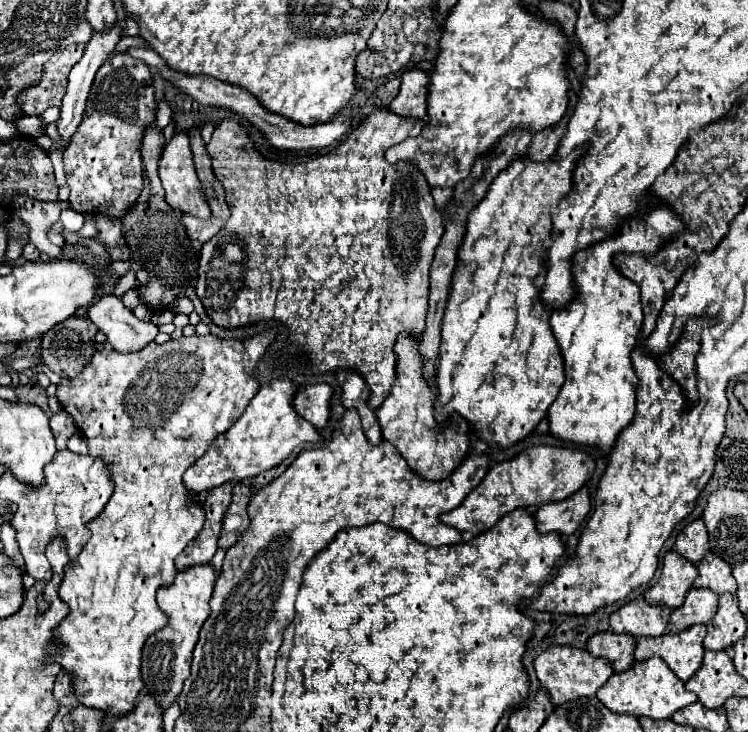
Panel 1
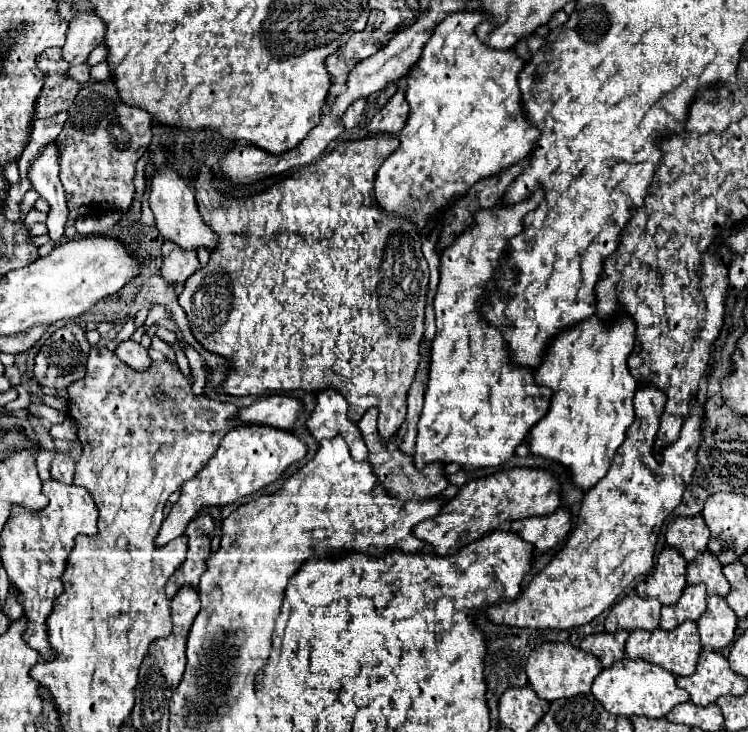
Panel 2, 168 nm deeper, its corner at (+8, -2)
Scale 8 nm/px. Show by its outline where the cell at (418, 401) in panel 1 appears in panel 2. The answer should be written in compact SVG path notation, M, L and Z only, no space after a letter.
M370 408L363 415L363 418L357 422L357 426L359 426L359 430L363 432L363 440L365 440L367 448L369 448L369 458L367 458L367 460L373 464L373 472L377 474L379 482L381 482L393 496L399 496L399 498L403 498L403 500L433 498L433 496L441 494L441 492L447 488L447 484L449 484L447 476L443 474L445 466L443 466L441 462L431 462L431 464L423 466L423 470L419 470L417 476L415 476L413 456L405 454L405 452L399 448L399 444L397 444L397 434L391 436L387 442L383 442L383 440L379 438L379 430L377 430L378 414L377 408Z

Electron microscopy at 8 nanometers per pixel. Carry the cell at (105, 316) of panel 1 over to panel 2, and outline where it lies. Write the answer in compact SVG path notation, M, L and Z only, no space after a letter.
M127 340L127 342L121 342L117 348L115 348L115 356L129 364L131 368L135 370L145 370L149 364L151 364L151 358L147 356L147 350L135 342L135 340Z

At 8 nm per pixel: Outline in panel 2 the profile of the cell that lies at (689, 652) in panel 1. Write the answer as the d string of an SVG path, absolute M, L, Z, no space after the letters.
M687 620L681 626L677 626L675 630L667 632L667 630L635 630L629 634L627 644L625 644L625 652L629 658L641 658L647 662L653 662L665 670L669 670L675 676L691 676L695 672L697 666L697 658L701 652L701 642L699 642L699 634L697 634L697 624Z

